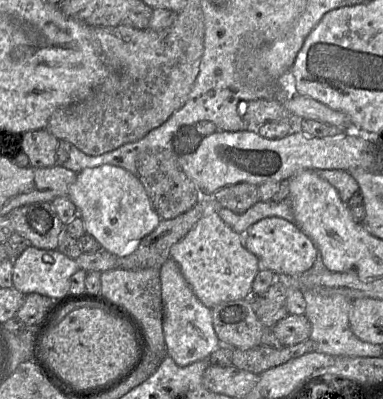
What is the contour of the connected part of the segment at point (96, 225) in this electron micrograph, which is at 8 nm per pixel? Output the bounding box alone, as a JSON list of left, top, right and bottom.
[68,164,162,257]

